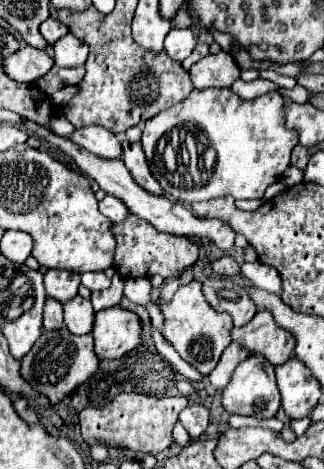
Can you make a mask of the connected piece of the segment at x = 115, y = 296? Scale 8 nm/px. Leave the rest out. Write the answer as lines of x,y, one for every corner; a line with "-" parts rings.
118,273
112,277
112,283
108,289
102,289
102,291
94,291
90,301
92,301
92,307
94,311
102,311
102,309
108,309
108,307
116,307
120,303
124,295
124,277
120,277

